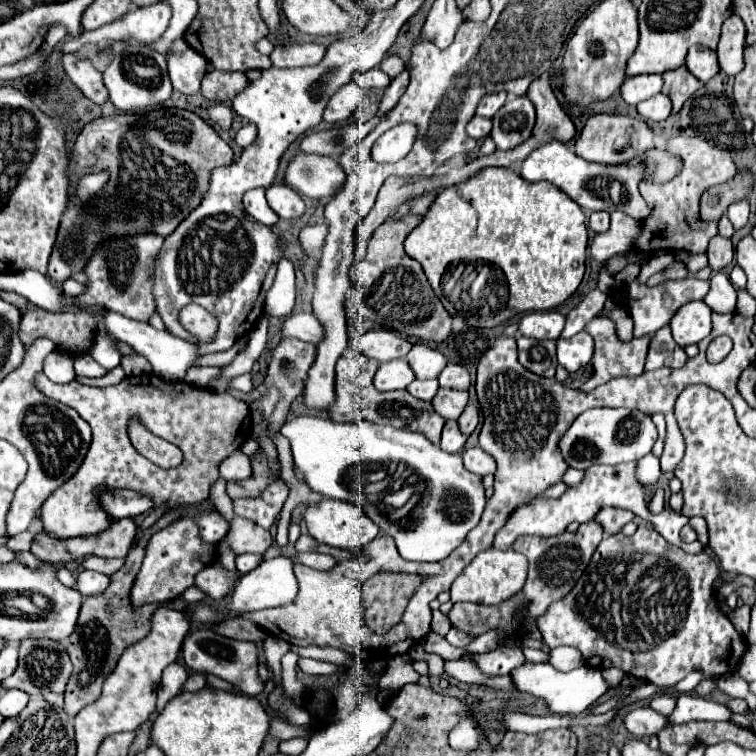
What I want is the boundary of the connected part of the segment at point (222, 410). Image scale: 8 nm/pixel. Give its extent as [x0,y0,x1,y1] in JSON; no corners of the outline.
[35,374,251,538]

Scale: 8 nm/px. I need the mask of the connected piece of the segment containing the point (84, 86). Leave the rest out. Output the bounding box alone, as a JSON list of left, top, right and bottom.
[63,54,109,104]

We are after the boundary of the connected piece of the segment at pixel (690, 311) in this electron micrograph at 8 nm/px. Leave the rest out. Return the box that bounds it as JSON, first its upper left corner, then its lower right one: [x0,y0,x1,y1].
[669,302,711,346]

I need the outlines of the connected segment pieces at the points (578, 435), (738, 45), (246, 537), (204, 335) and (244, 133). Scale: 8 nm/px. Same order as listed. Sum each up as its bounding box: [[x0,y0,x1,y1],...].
[[561,408,658,468],[717,14,745,76],[227,516,271,554],[179,304,217,342],[235,124,257,148]]

